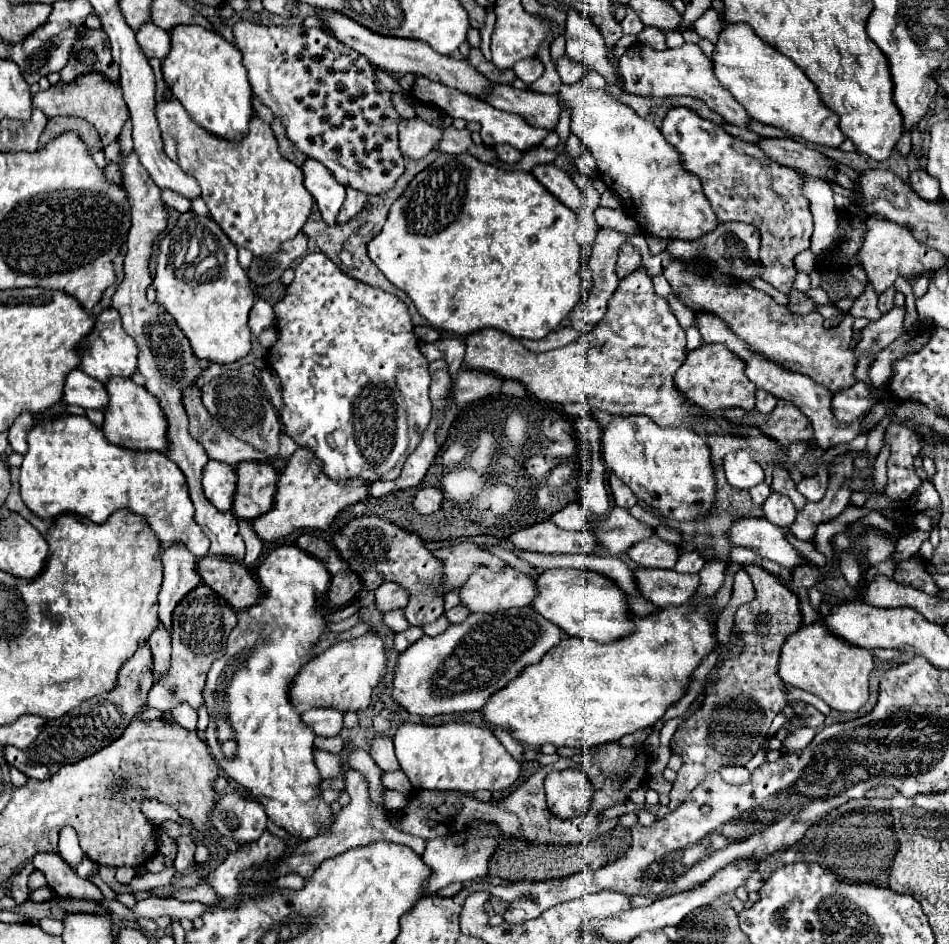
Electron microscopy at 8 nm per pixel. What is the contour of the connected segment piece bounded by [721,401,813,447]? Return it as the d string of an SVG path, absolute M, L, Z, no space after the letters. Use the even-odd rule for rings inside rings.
M777 401L777 407L769 415L757 413L755 409L753 411L745 411L745 409L739 409L739 407L725 409L725 411L721 411L721 415L725 419L733 421L733 423L755 425L765 435L779 439L779 443L783 443L785 447L791 441L813 439L811 423L803 415L803 411L799 407L795 407L791 401Z

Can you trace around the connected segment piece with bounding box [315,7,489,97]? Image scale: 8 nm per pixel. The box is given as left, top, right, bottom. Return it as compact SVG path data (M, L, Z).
M317 7L317 17L323 21L325 29L337 39L341 41L343 45L355 49L357 53L361 53L363 57L369 59L371 65L375 65L377 69L383 69L383 71L391 71L391 73L417 73L417 75L425 75L429 79L435 79L435 81L441 81L449 87L455 87L455 89L461 89L463 93L469 93L469 95L475 95L475 97L481 97L487 87L489 87L489 81L477 71L473 69L467 61L463 59L453 59L453 57L445 57L445 55L439 55L435 53L429 45L425 45L425 41L417 41L417 39L401 39L401 37L385 37L385 35L379 35L363 25L359 25L357 21L353 21L351 17L343 15L343 13L337 13L337 11L331 11L331 9L321 9Z

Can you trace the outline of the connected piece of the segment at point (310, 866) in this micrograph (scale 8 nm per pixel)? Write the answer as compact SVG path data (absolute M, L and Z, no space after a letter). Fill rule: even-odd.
M349 769L345 773L345 787L347 787L347 793L351 797L351 803L347 807L343 807L337 815L335 815L335 823L331 825L331 829L325 833L325 835L319 835L315 839L309 839L305 843L301 843L299 847L295 847L293 851L289 851L279 863L277 863L277 873L279 875L285 875L285 873L299 873L301 877L309 877L321 861L329 859L329 857L335 857L351 847L357 847L357 845L367 845L369 841L377 841L377 839L387 839L387 841L397 841L401 843L401 831L395 829L385 811L377 805L371 803L369 799L369 793L367 793L367 781L365 777L355 771L355 769Z

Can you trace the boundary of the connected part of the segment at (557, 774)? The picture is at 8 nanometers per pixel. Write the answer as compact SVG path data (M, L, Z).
M565 769L565 771L553 771L545 779L545 793L549 809L559 817L577 817L577 813L585 813L593 799L593 785L589 779L577 771L577 769Z

